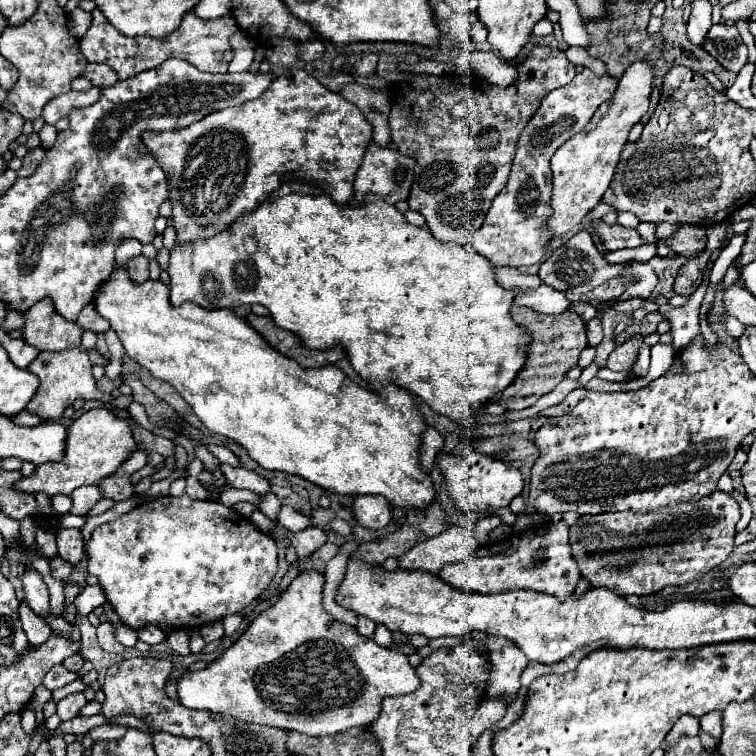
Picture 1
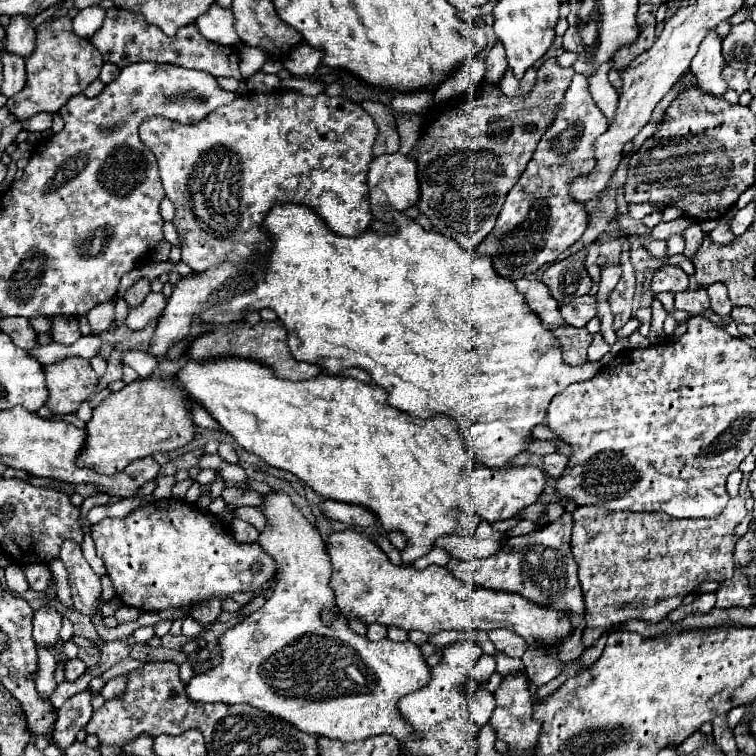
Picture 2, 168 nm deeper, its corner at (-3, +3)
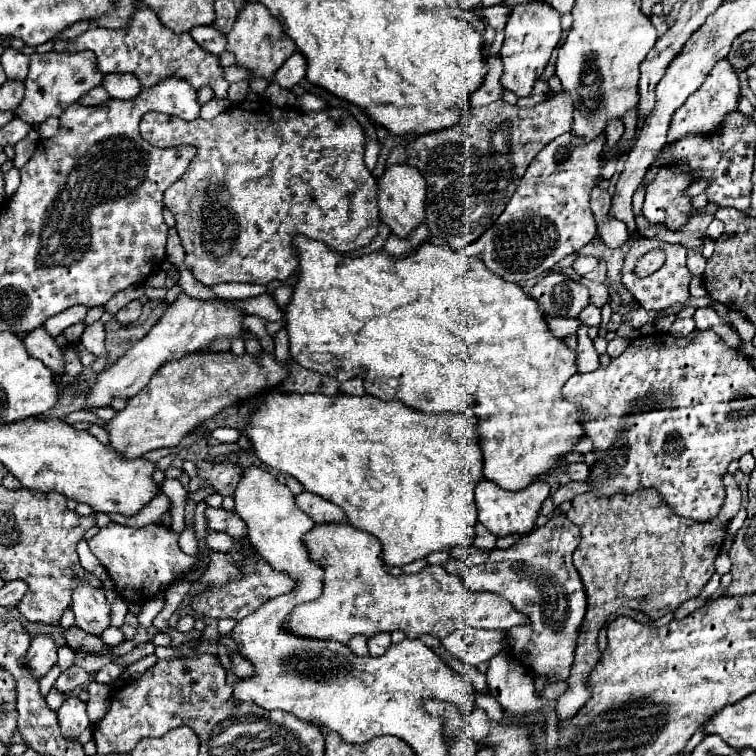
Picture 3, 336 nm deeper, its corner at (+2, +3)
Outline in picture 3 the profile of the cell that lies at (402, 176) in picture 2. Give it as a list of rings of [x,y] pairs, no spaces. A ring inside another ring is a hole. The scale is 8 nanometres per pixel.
[[[407,164],[389,166],[385,174],[379,178],[381,220],[393,230],[397,238],[407,238],[417,226],[425,224],[425,196],[427,196],[427,182],[413,166]]]

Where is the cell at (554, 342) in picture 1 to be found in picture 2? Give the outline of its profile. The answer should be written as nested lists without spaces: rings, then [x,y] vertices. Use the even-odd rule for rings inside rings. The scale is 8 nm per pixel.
[[[562,324],[552,330],[552,334],[560,340],[562,358],[570,366],[582,366],[586,362],[588,346],[592,344],[592,334],[586,328],[576,328]]]

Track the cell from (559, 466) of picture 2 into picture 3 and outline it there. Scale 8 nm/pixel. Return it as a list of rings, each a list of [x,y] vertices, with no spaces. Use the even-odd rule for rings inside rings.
[[[571,464],[571,466],[569,466],[569,476],[571,476],[571,480],[585,482],[585,480],[589,480],[589,472],[591,472],[591,468],[589,468],[587,464]]]

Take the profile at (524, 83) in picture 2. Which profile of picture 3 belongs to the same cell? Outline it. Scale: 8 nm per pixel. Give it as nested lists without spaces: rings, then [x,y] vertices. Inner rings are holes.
[[[537,80],[537,82],[535,82],[535,88],[533,88],[533,94],[531,94],[529,98],[519,98],[517,104],[519,104],[521,108],[531,108],[531,106],[541,104],[549,94],[551,94],[549,84],[543,82],[543,80]]]

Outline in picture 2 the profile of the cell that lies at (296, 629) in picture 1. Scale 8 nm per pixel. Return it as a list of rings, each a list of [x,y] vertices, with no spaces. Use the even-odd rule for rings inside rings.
[[[276,492],[264,498],[266,502],[262,504],[262,510],[268,516],[270,526],[258,536],[258,544],[276,560],[278,584],[260,610],[252,612],[244,622],[230,628],[220,638],[222,662],[206,674],[196,674],[186,684],[186,696],[194,702],[250,704],[294,724],[302,732],[322,734],[342,742],[356,742],[376,734],[394,734],[396,738],[406,740],[412,730],[398,714],[396,702],[402,696],[420,690],[430,680],[420,648],[412,642],[394,644],[388,638],[370,642],[366,636],[350,630],[346,618],[334,608],[334,592],[328,586],[332,566],[318,530],[290,502],[288,494]],[[326,610],[334,612],[332,624],[322,618],[322,612]]]

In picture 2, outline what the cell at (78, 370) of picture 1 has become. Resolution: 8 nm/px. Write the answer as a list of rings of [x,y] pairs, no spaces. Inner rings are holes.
[[[68,356],[44,366],[44,374],[48,386],[46,406],[54,414],[76,412],[80,402],[88,400],[98,384],[90,360],[80,356]]]

